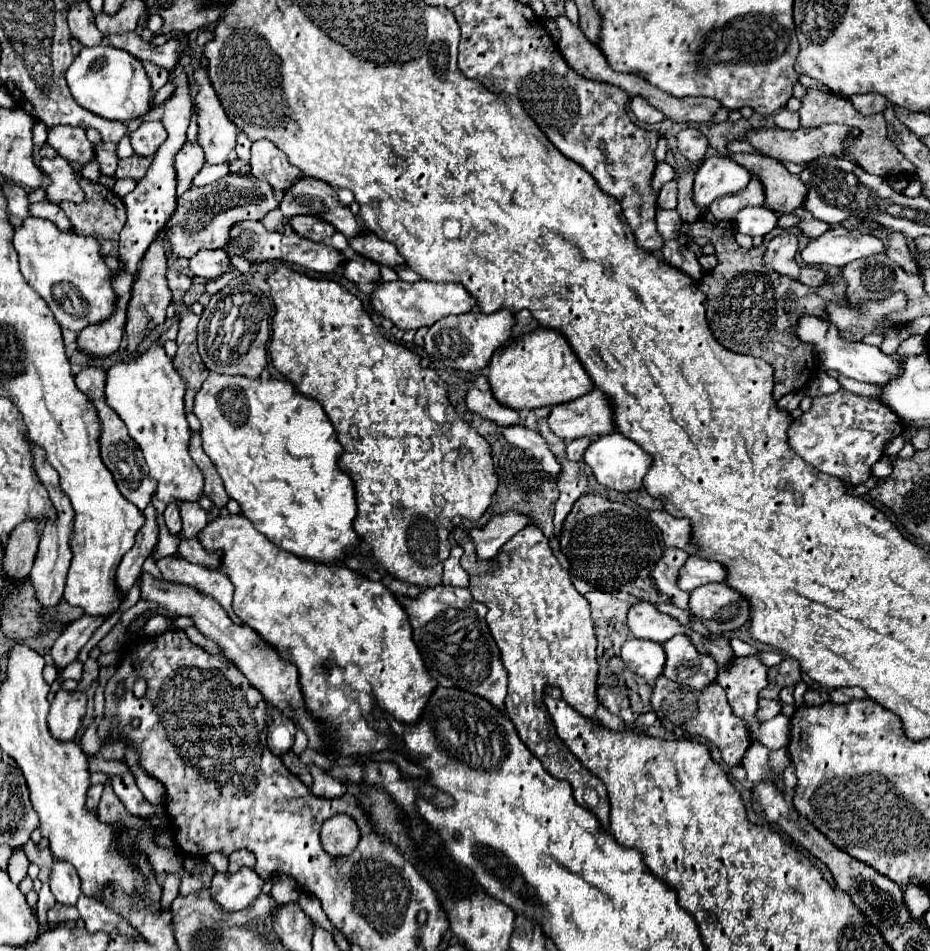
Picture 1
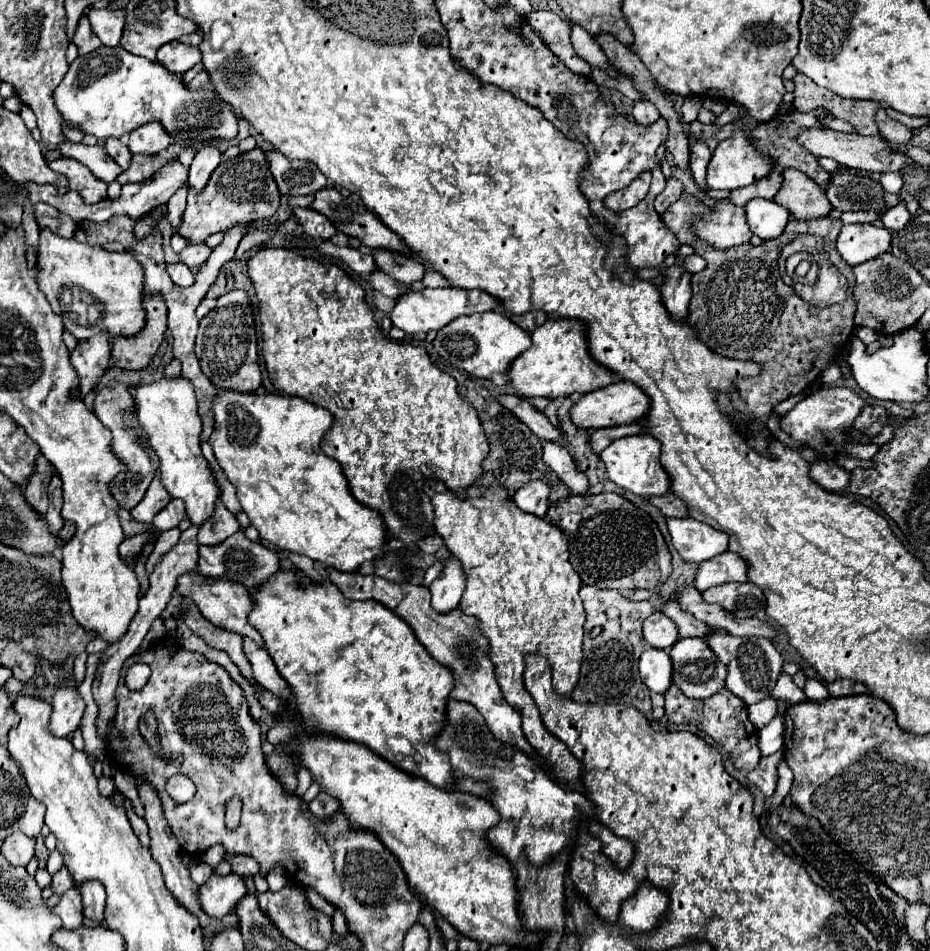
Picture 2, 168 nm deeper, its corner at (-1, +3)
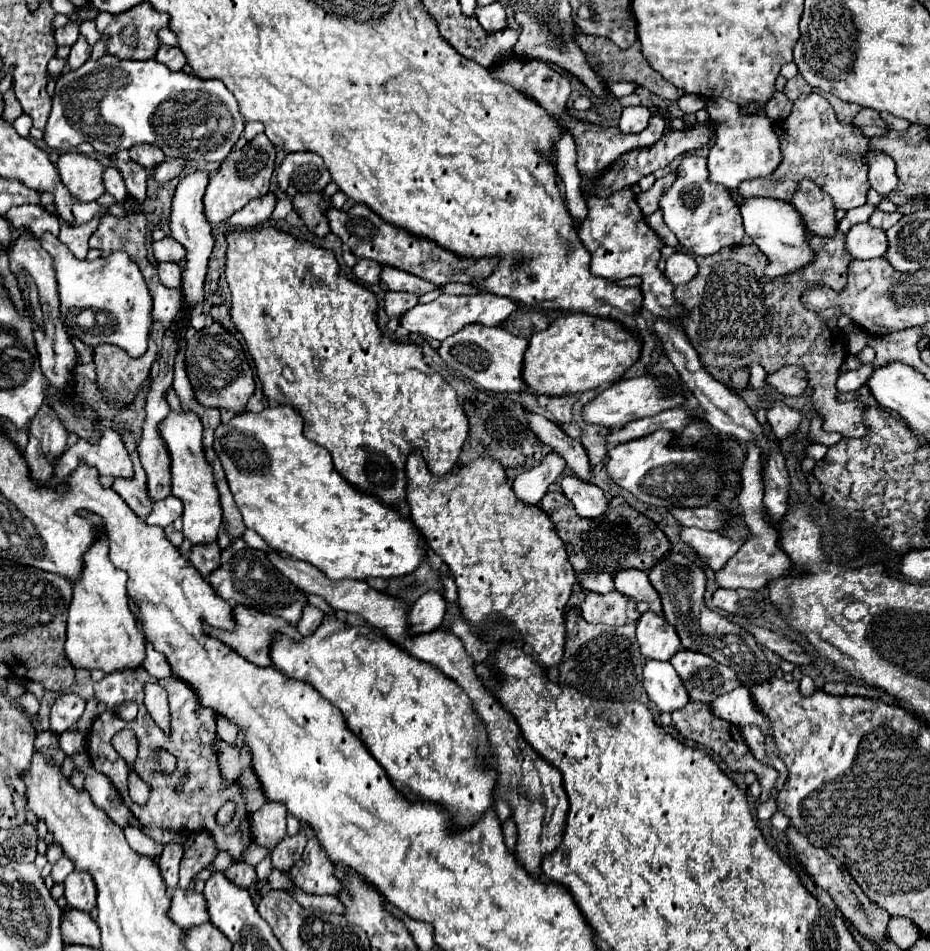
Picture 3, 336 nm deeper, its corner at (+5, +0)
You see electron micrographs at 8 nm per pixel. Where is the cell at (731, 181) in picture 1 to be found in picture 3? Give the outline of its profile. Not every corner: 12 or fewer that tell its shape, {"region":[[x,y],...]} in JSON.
{"region":[[709,100],[709,180],[729,190],[781,162],[765,114]]}

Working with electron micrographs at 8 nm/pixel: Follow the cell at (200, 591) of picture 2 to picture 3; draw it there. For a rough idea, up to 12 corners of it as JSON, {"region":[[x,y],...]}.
{"region":[[241,604],[233,606],[233,630],[207,624],[257,666],[271,666],[275,632],[301,640],[297,628]]}

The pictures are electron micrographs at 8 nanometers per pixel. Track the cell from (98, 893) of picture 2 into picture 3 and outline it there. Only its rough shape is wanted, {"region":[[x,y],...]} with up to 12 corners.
{"region":[[89,874],[65,878],[67,906],[91,912],[97,890]]}

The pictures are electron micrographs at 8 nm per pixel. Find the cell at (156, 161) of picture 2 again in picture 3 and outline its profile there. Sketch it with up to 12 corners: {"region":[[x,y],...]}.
{"region":[[161,162],[153,168],[151,178],[165,182],[179,176],[183,166]]}

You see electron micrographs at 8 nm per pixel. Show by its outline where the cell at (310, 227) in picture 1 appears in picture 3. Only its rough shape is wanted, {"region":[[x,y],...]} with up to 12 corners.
{"region":[[323,194],[293,198],[293,210],[315,236],[329,234],[329,222],[319,208]]}

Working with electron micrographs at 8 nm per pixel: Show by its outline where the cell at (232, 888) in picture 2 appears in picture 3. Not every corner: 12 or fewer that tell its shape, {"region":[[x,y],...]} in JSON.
{"region":[[177,888],[168,916],[182,929],[209,922],[207,900]]}

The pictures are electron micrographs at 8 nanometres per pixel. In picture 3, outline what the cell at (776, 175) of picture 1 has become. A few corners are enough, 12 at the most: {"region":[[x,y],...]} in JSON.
{"region":[[801,180],[791,204],[811,234],[837,230],[833,200]]}

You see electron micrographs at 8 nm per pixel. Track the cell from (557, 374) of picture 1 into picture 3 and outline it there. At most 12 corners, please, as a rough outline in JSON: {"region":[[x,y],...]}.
{"region":[[561,314],[529,338],[523,382],[567,396],[617,382],[641,342]]}

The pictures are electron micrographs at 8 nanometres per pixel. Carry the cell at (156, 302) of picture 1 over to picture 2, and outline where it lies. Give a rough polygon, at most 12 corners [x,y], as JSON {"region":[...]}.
{"region":[[145,295],[147,325],[115,337],[115,367],[145,369],[167,331],[165,301]]}

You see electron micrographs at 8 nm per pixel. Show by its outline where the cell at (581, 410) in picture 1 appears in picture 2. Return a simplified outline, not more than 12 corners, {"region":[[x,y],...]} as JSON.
{"region":[[631,381],[583,395],[571,419],[583,429],[625,425],[649,413]]}

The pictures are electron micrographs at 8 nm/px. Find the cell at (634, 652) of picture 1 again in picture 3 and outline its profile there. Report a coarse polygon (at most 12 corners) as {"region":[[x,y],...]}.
{"region":[[647,660],[643,688],[661,712],[689,702],[671,662]]}

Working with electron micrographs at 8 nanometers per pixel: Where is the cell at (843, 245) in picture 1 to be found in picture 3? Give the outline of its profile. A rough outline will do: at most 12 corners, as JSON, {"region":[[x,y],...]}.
{"region":[[855,224],[845,234],[851,260],[879,258],[885,230]]}

